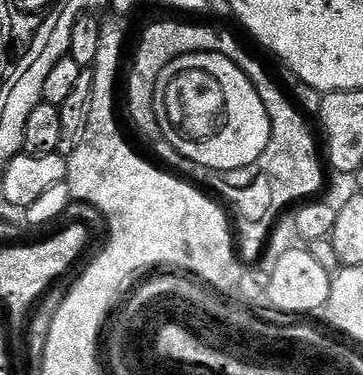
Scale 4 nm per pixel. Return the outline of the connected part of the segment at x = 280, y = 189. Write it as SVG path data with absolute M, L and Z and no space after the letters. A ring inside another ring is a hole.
M247 52L247 65L239 65L239 70L254 83L265 111L271 115L271 141L255 161L267 171L267 187L271 189L271 213L278 218L290 201L316 196L320 192L315 186L315 169L325 169L321 149L315 146L315 137L306 119L298 113L296 102L287 93L283 93L282 87L271 78L271 69L254 52ZM255 69L259 69L259 77L255 77ZM275 105L287 105L287 109L271 113Z

